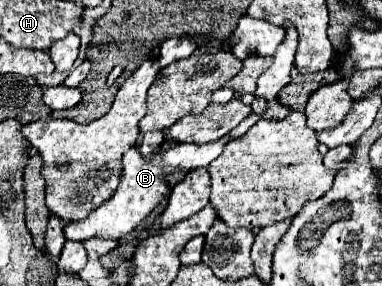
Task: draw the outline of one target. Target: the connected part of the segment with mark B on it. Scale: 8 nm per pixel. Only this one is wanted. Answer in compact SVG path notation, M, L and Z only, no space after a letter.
M248 115L246 121L242 121L236 129L230 131L228 137L216 141L216 143L206 143L206 145L188 145L188 143L176 143L168 149L156 149L152 153L152 157L144 157L138 147L130 147L124 157L122 157L122 169L120 169L120 185L114 191L112 199L102 203L98 209L94 209L86 219L82 221L70 221L64 227L64 235L70 241L86 241L92 237L98 239L122 239L126 237L130 231L134 231L140 223L144 223L148 219L148 215L168 197L170 193L170 185L168 185L168 177L176 171L176 169L186 169L192 171L196 167L206 167L208 163L212 163L224 149L228 139L240 137L242 133L246 133L256 121L260 119L260 115Z

